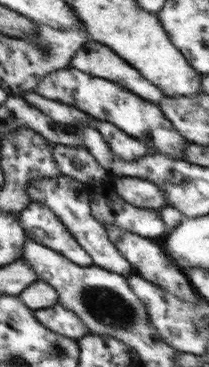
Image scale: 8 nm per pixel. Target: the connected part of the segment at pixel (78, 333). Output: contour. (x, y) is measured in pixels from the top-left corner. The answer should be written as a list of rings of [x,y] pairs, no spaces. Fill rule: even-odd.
[[[59,303],[49,308],[36,310],[36,317],[53,332],[65,335],[76,341],[79,341],[85,335],[91,334],[80,315],[61,306]]]

